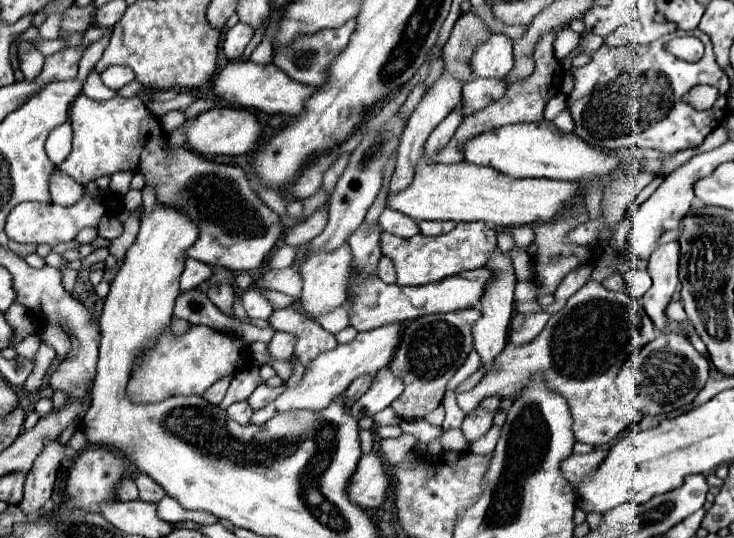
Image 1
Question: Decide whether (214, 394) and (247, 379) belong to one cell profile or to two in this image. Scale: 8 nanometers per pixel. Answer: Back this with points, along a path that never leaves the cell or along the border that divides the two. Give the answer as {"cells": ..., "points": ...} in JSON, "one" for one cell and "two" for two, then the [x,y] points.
{"cells":"two","points":[[219,405],[219,403],[222,403],[222,400],[224,399],[224,396],[226,395],[228,388],[230,387],[232,377]]}

